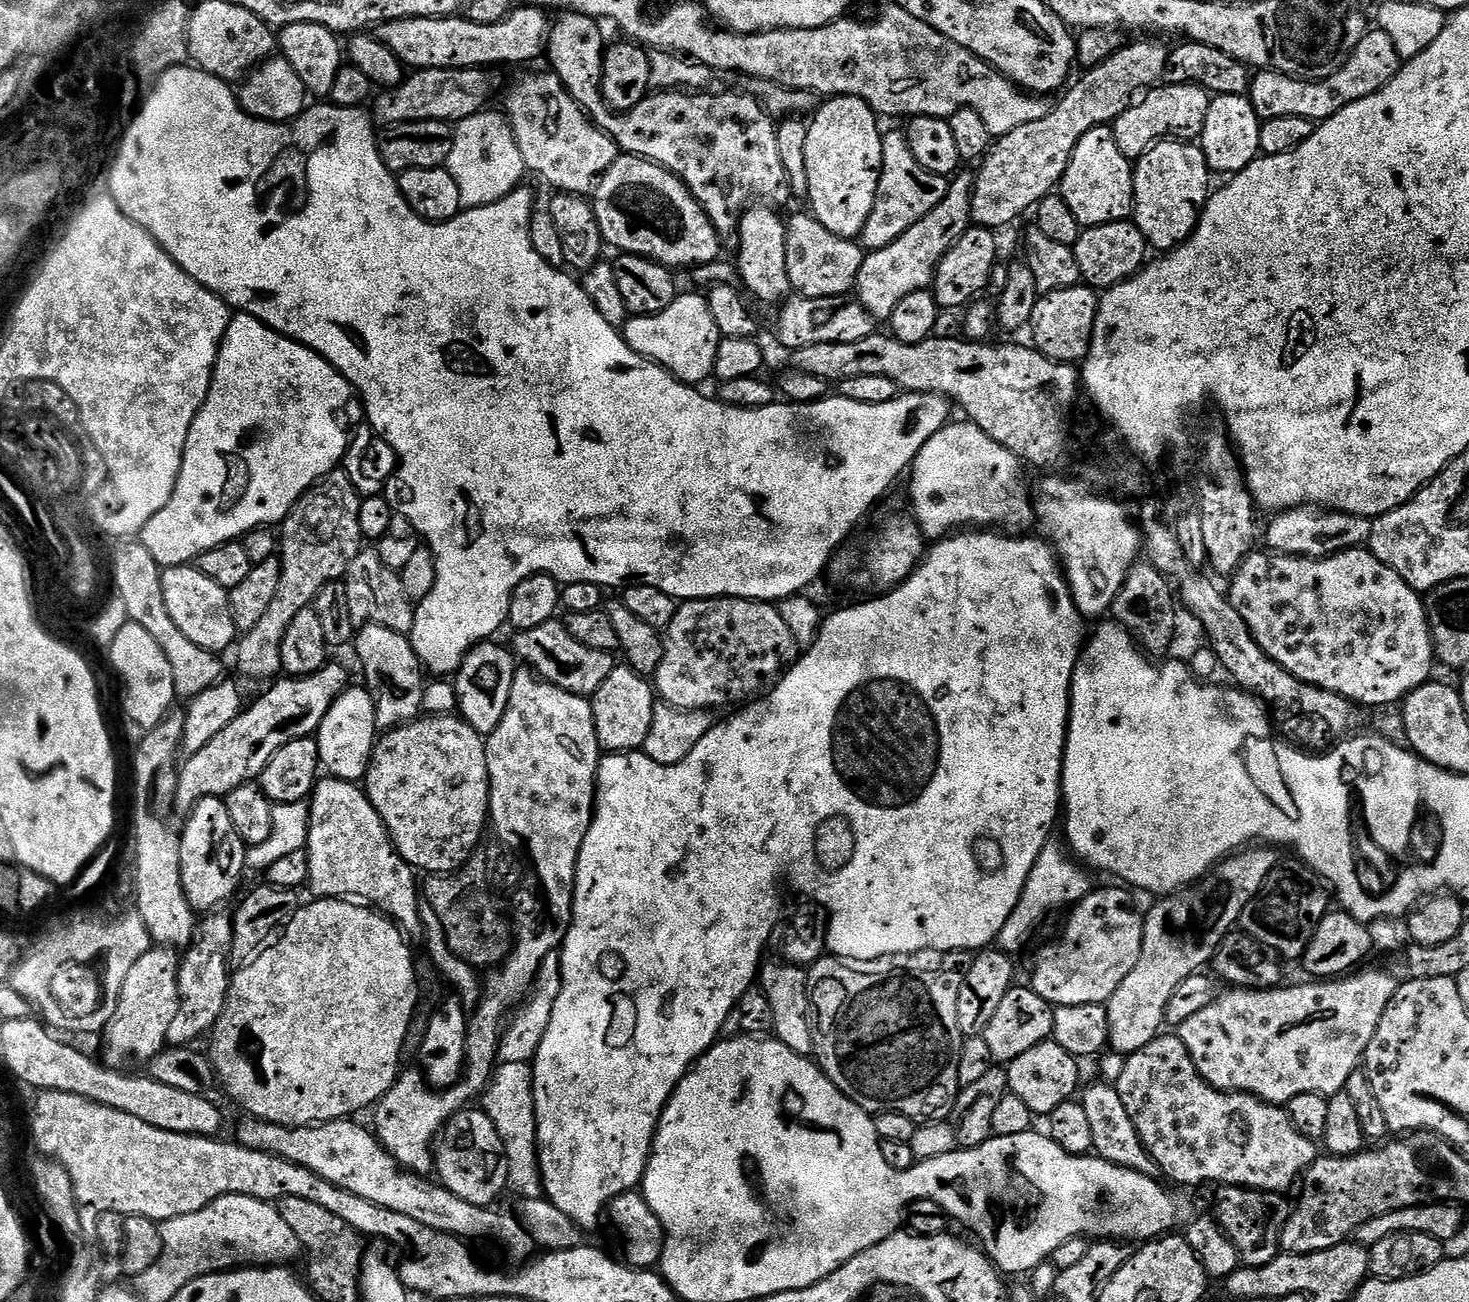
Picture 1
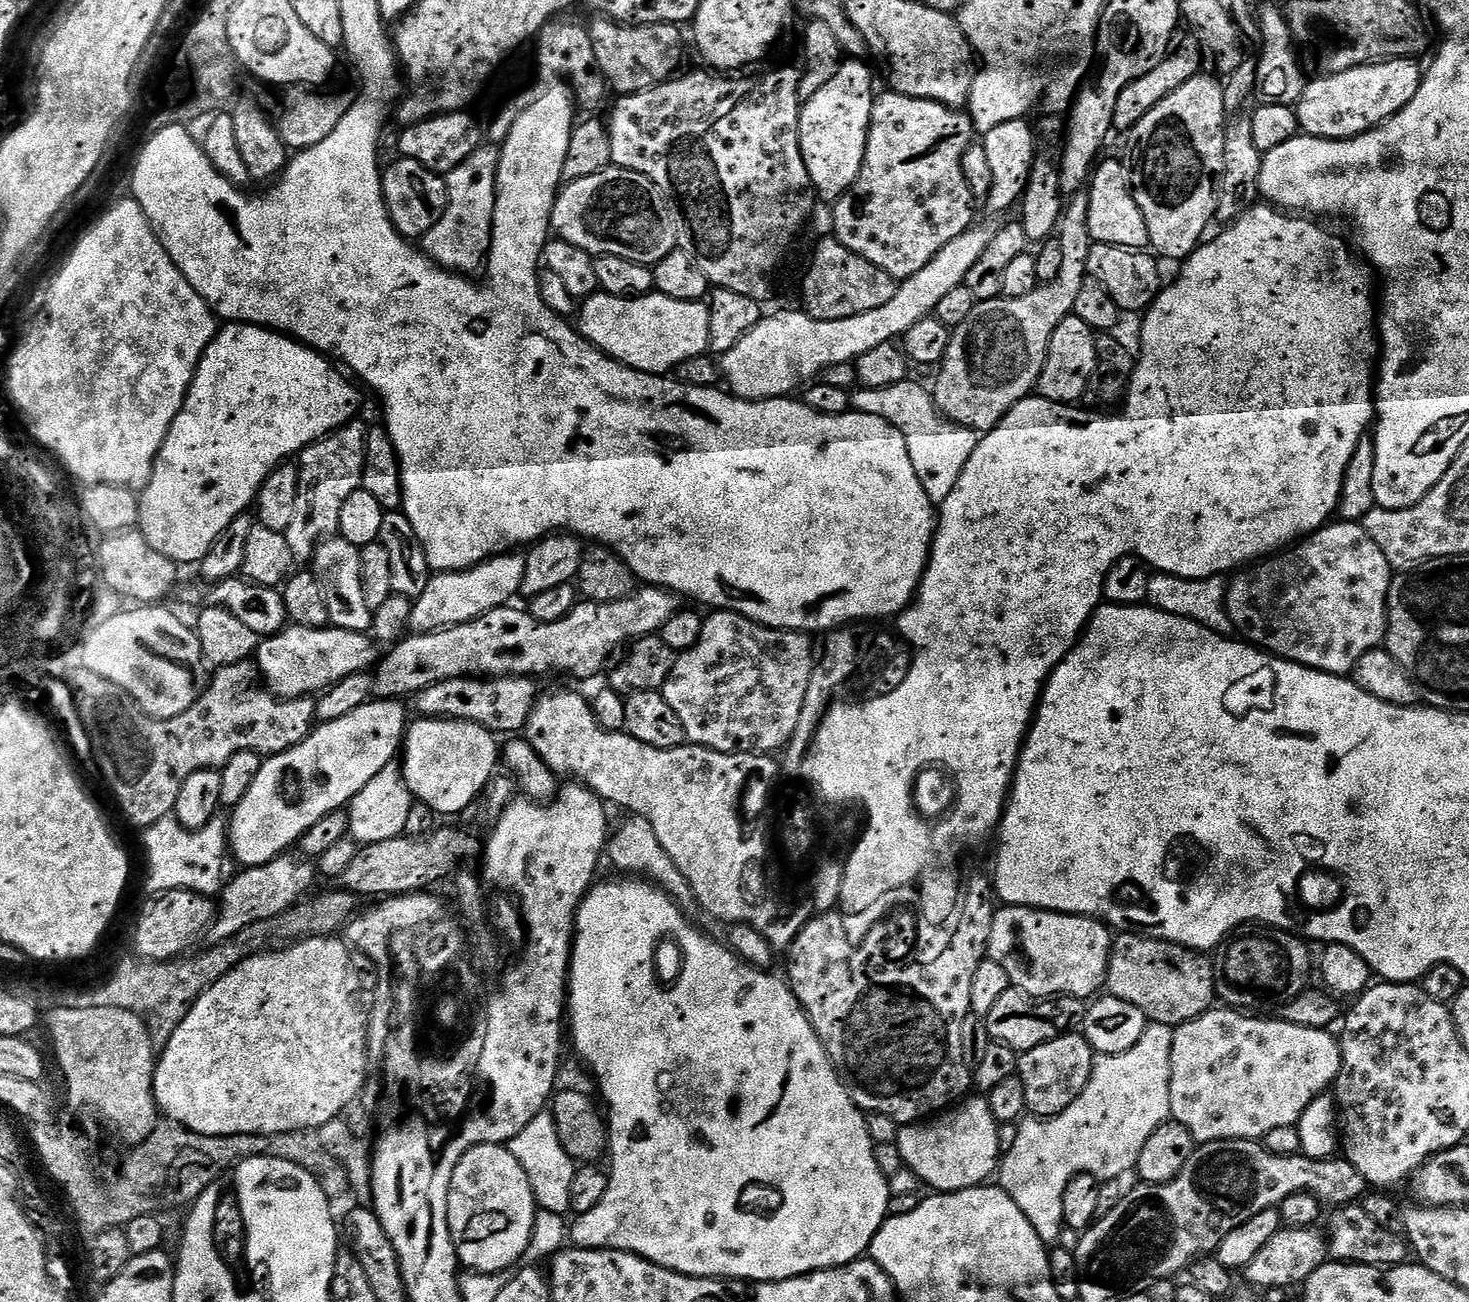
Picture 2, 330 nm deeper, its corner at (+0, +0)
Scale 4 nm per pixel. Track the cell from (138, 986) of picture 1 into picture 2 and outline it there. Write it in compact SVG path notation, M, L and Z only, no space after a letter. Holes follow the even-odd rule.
M300 854L292 855L278 856L253 868L245 867L223 885L214 923L206 933L209 941L225 940L238 934L238 930L246 930L246 926L254 926L254 922L262 922L262 918L274 918L274 914L290 910L313 891L312 883L318 880L317 865Z

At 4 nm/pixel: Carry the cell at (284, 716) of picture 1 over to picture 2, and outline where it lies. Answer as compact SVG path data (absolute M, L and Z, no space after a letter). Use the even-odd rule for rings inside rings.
M640 586L637 587L632 595L627 596L624 600L619 600L618 602L598 602L597 604L593 602L593 600L578 602L574 606L574 610L570 610L570 614L558 622L538 622L523 607L516 608L517 606L505 606L503 608L495 608L486 614L482 614L478 618L474 618L470 622L459 624L453 628L446 628L442 632L422 632L409 635L407 639L401 638L397 640L395 644L391 645L391 647L385 651L388 652L385 656L383 653L382 659L375 665L374 692L375 695L382 700L400 700L401 698L405 698L404 696L412 698L424 688L434 686L443 680L453 680L458 676L475 676L477 678L491 678L494 676L531 676L533 678L541 678L540 676L548 676L551 672L569 672L572 676L596 676L604 667L606 667L605 669L609 667L608 656L617 655L616 657L619 657L629 645L637 640L641 640L643 636L657 635L660 628L664 626L666 622L670 622L670 618L674 618L676 612L681 611L682 604L680 603L682 603L681 597L677 595L677 593L668 591L666 588Z

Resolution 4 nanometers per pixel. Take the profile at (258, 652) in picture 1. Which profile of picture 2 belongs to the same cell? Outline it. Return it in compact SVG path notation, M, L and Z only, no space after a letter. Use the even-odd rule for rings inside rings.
M357 418L351 424L343 424L331 436L314 442L299 453L298 507L284 533L286 542L290 542L290 552L297 562L311 561L320 542L339 533L338 517L342 515L342 505L346 503L346 498L350 498L350 494L354 494L354 490L363 485L366 462L364 440L368 436L368 428L362 420Z

